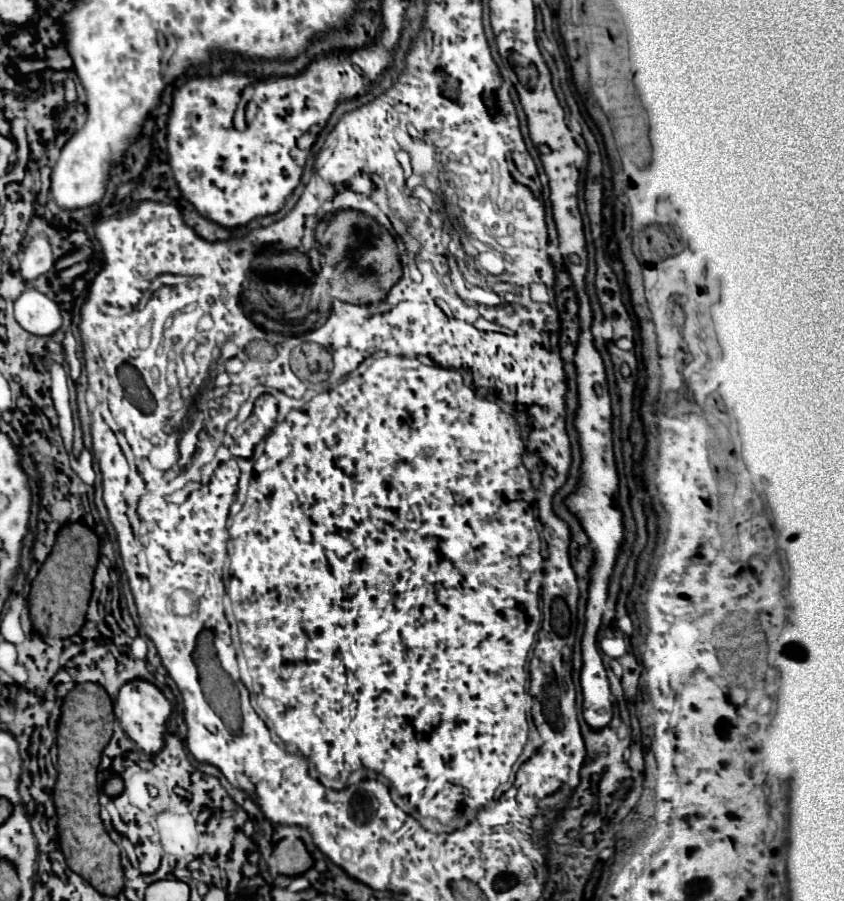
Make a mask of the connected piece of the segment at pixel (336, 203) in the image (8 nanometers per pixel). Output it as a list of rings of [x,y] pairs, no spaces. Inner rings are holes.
[[[339,188],[336,191],[334,198],[325,203],[322,207],[322,210],[329,213],[334,213],[339,210],[347,210],[347,209],[355,209],[359,210],[359,212],[363,212],[365,216],[369,216],[369,218],[373,218],[377,224],[381,224],[389,234],[393,234],[396,237],[396,243],[398,246],[399,253],[401,254],[401,263],[405,264],[405,260],[408,258],[408,252],[402,243],[401,237],[395,232],[395,228],[393,228],[393,222],[391,222],[391,218],[371,200],[371,198],[367,198],[367,196],[363,196],[363,194],[357,194],[350,191],[346,191],[346,189]]]

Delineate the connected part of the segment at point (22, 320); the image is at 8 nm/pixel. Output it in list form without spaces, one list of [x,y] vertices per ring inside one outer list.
[[[25,288],[15,300],[15,320],[37,336],[51,336],[61,328],[59,306],[35,288]]]

